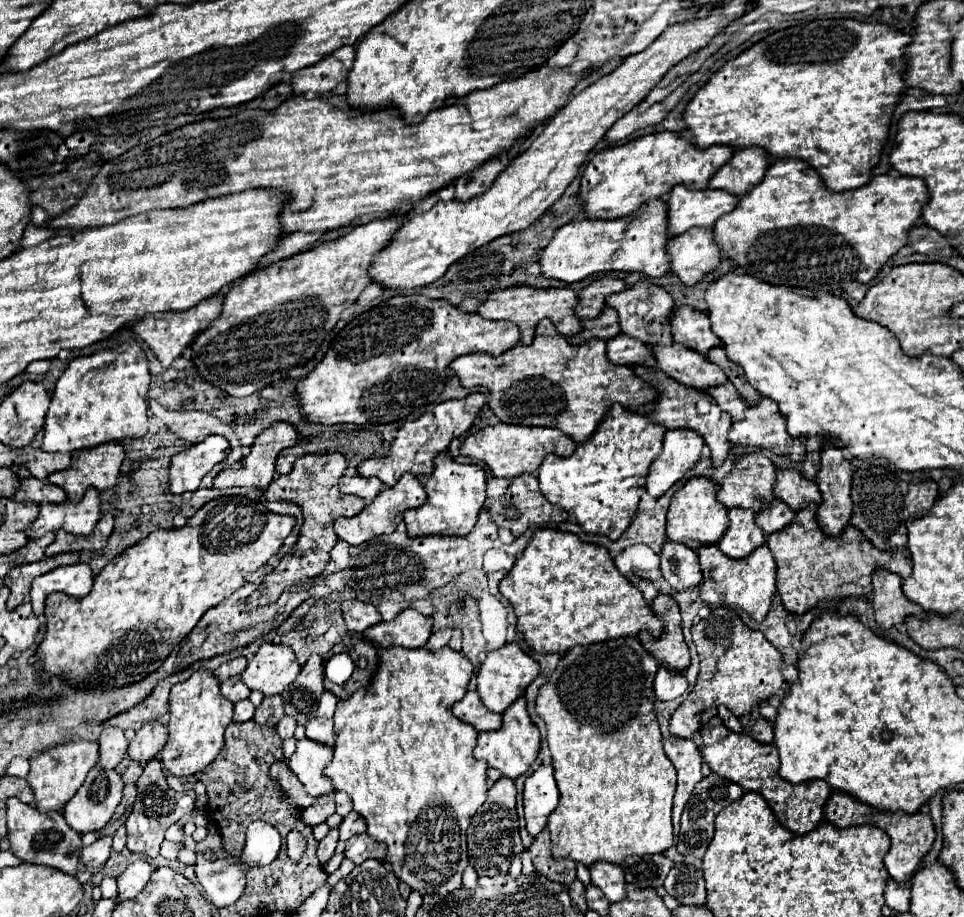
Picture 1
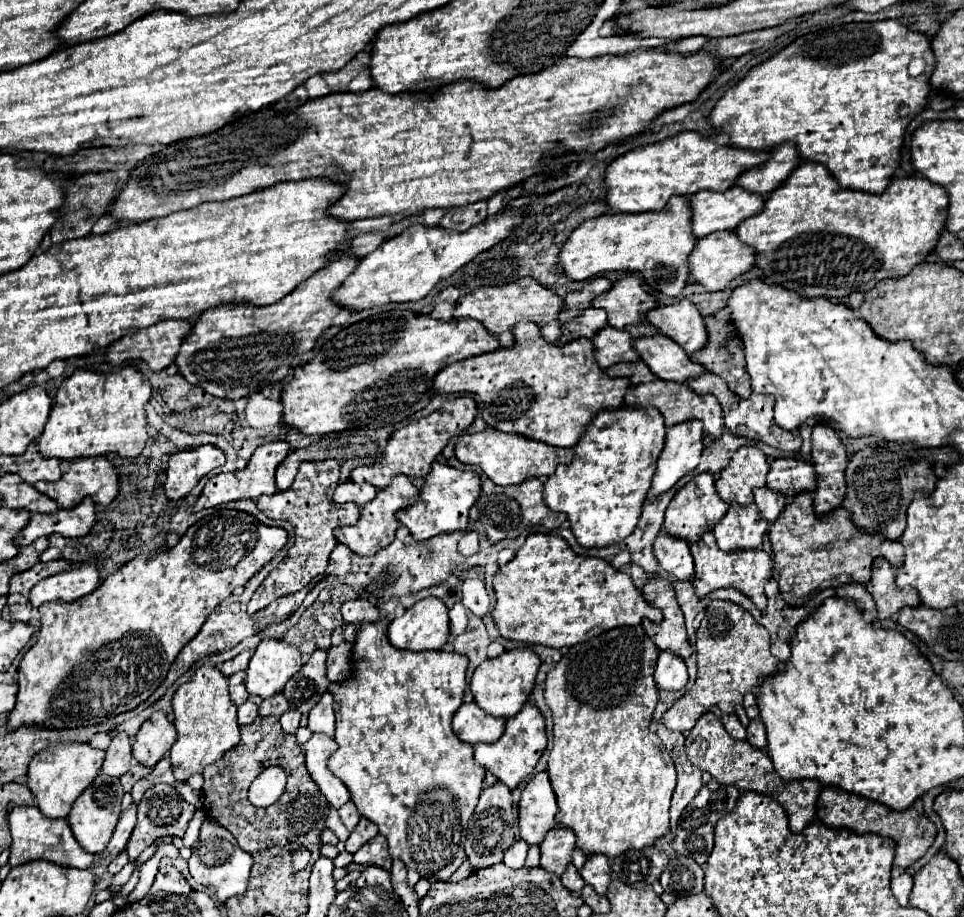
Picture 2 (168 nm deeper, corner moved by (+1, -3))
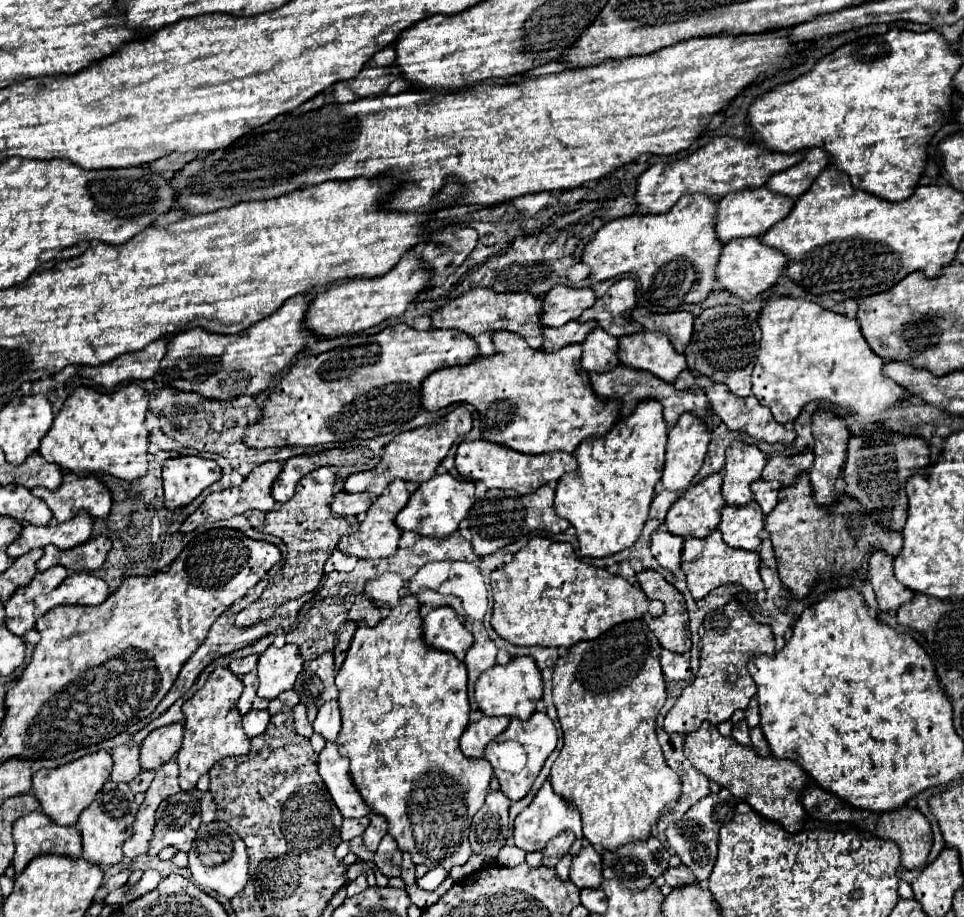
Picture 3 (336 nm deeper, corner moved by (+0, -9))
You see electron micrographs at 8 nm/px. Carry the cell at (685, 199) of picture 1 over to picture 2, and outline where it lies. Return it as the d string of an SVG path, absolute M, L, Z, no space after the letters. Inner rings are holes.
M732 187L726 193L698 191L690 195L692 231L696 237L706 237L714 231L732 231L744 219L764 209L764 197L742 187Z

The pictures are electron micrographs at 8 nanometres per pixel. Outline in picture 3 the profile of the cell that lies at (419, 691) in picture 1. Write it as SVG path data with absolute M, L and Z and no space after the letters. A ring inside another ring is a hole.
M405 595L397 607L391 609L391 613L379 621L379 625L375 627L367 627L367 625L359 625L355 631L355 637L351 641L351 647L347 651L347 657L343 661L341 671L335 677L335 685L339 689L339 707L341 707L341 731L337 737L337 745L339 745L339 753L343 757L347 757L351 761L349 765L349 773L353 779L355 789L361 793L361 797L365 799L367 807L375 813L375 815L383 815L387 819L389 825L389 835L397 841L399 851L407 851L411 855L413 865L427 865L429 869L441 865L445 871L451 871L455 865L463 865L467 863L467 859L473 855L471 847L469 847L469 825L473 819L473 813L483 805L487 789L489 789L489 781L493 777L493 769L485 759L471 759L465 757L459 749L459 737L465 731L467 723L469 723L469 701L467 701L467 669L463 665L463 661L459 661L455 655L449 655L445 651L435 651L433 647L427 647L421 639L421 617L419 617L419 603L413 595Z

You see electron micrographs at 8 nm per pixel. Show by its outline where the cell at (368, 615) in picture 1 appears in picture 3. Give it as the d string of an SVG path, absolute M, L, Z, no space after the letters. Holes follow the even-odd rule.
M359 593L355 597L353 607L347 613L347 621L355 621L355 623L365 623L365 625L377 625L381 621L381 613L375 607L373 601L369 601L363 593Z

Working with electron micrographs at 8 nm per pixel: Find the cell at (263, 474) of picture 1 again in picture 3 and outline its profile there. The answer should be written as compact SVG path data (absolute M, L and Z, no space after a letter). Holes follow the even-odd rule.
M281 461L261 463L261 465L257 465L257 467L245 477L245 481L243 481L239 487L229 487L229 489L225 489L225 491L215 491L215 493L211 493L211 495L199 505L199 509L183 521L181 531L183 531L183 533L189 533L189 531L193 531L195 527L199 527L199 525L205 523L205 521L229 519L229 517L239 515L239 513L249 513L249 511L253 511L253 509L259 509L259 511L271 511L271 509L275 509L275 499L271 497L271 485L273 485L273 481L279 477L281 467L283 467Z

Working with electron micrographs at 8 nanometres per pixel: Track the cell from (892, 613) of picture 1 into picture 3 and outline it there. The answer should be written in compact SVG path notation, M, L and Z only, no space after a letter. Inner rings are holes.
M877 551L869 557L869 581L875 589L879 611L883 613L897 611L903 603L909 603L915 597L911 589L895 581L891 565L893 565L893 559L883 551Z

